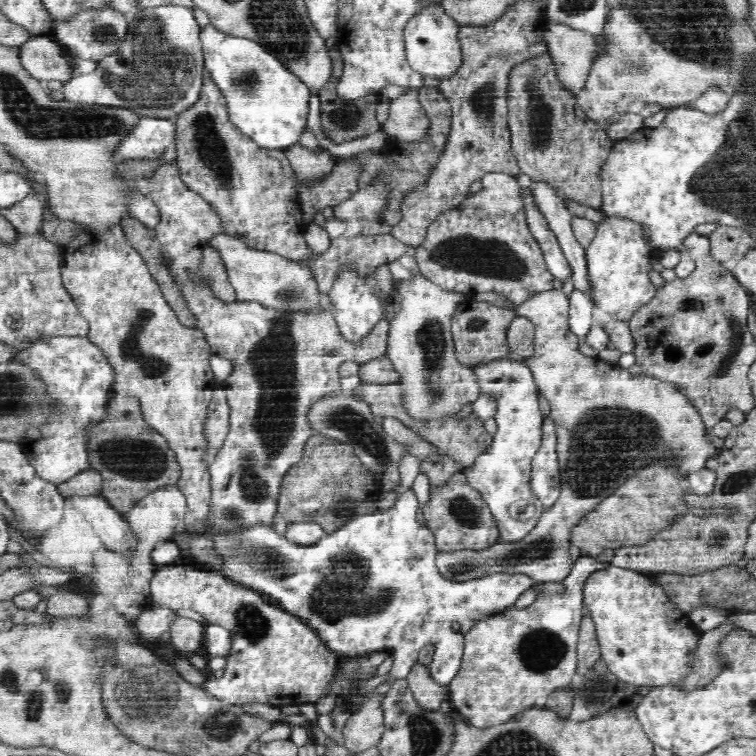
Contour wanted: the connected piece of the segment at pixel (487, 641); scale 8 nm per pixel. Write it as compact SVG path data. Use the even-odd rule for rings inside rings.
M581 553L561 582L561 591L543 589L530 606L513 607L484 617L468 629L458 674L447 684L450 704L457 706L474 726L490 727L508 722L531 708L541 695L548 696L562 686L571 686L578 666L577 644L584 614L585 582L593 572L605 567L595 557Z

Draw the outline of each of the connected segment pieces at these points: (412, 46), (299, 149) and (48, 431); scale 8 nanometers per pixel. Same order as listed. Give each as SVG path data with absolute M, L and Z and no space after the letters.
M432 4L412 16L404 30L404 37L406 56L415 72L440 79L457 71L462 62L458 39L461 28L458 22L447 16L441 4Z
M298 142L284 151L296 173L297 181L302 182L303 188L312 188L320 184L334 170L332 155L327 150L308 150Z
M51 335L38 339L32 346L22 349L11 359L32 368L46 384L47 392L57 407L57 416L42 426L26 428L19 447L26 460L44 481L62 485L77 473L91 470L89 442L94 426L107 417L109 402L113 400L115 373L112 363L87 336Z

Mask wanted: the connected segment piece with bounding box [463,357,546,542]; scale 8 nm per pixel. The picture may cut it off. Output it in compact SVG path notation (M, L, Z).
M508 357L496 359L490 362L481 362L471 367L474 375L478 378L480 391L488 394L488 397L496 401L498 414L495 416L497 424L497 433L493 437L491 448L482 456L476 458L474 466L464 468L463 472L470 483L476 490L482 493L486 505L490 508L490 513L497 520L497 526L500 529L499 542L509 541L518 542L530 534L539 516L546 510L539 498L534 496L531 487L531 464L534 456L538 453L543 436L542 412L539 410L539 389L534 381L533 373L530 367L523 359L517 357Z

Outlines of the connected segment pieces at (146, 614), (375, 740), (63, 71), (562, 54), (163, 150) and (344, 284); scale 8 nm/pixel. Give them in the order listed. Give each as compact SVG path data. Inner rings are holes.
M152 606L142 611L134 622L142 643L148 645L158 641L176 617L176 611L170 608Z
M362 698L364 706L352 714L341 730L345 747L352 754L376 747L385 731L384 707L380 710L380 698Z
M50 34L34 35L21 47L20 60L22 66L34 77L43 81L59 80L65 83L72 78L72 59L64 53L63 46Z
M544 20L544 24L547 26L544 41L556 63L558 77L578 97L597 58L597 39L566 24L550 20Z
M140 115L138 122L124 135L113 151L122 160L159 157L175 153L175 122Z
M342 270L340 276L338 276L338 282L334 284L334 288L325 296L325 298L330 299L330 301L334 303L334 307L336 307L334 315L336 315L340 333L344 335L346 339L350 339L350 341L361 339L384 315L385 318L390 321L390 312L395 305L391 304L394 298L393 292L386 298L386 302L382 302L382 300L374 296L371 288L365 284L366 277L367 276L358 277L357 274L351 272L351 270Z

